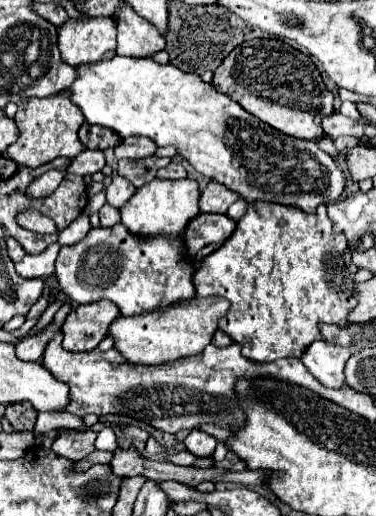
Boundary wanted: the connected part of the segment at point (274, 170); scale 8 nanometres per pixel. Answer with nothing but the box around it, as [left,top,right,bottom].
[71,56,345,214]

